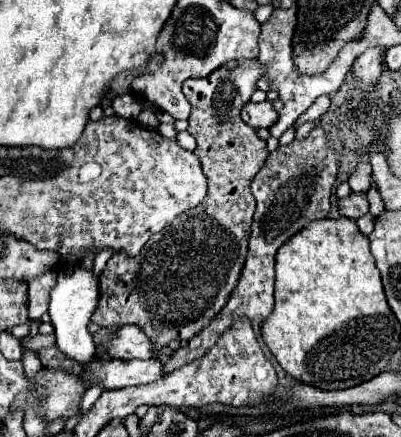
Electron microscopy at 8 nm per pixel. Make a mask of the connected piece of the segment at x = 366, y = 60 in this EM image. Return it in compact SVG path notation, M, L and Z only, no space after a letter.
M378 46L370 48L362 56L358 56L358 60L352 66L352 76L366 86L376 84L380 74L382 74L382 56L380 56Z

